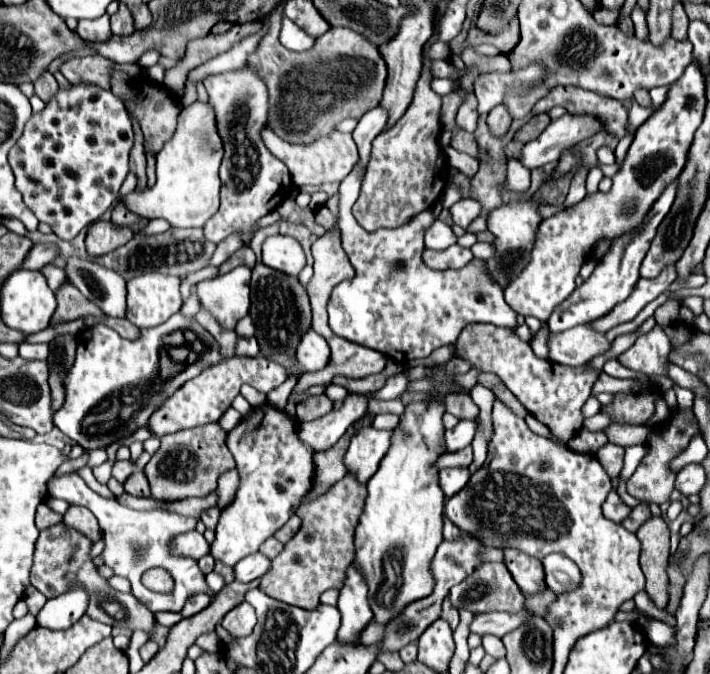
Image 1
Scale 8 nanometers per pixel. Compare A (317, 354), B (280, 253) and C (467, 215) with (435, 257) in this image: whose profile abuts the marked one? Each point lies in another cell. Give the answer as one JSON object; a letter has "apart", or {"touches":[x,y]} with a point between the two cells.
{"A":"apart","B":"apart","C":"apart"}

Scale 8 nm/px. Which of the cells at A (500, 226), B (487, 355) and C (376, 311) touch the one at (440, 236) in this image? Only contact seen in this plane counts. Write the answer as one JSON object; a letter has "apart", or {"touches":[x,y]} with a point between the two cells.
{"A":"apart","B":"apart","C":{"touches":[424,234]}}

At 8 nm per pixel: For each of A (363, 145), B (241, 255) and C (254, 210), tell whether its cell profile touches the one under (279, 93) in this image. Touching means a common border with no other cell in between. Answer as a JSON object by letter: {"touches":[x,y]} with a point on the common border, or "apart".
{"A":{"touches":[368,110]},"B":"apart","C":{"touches":[267,89]}}

